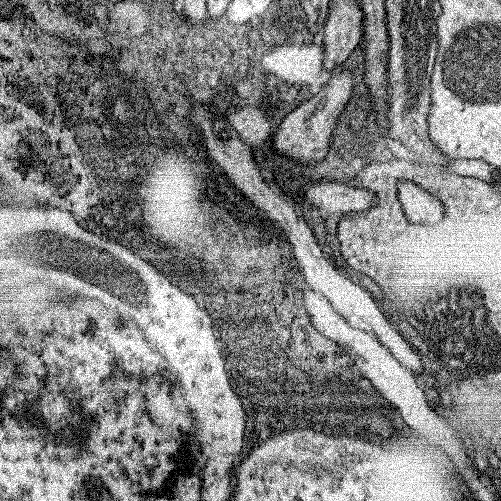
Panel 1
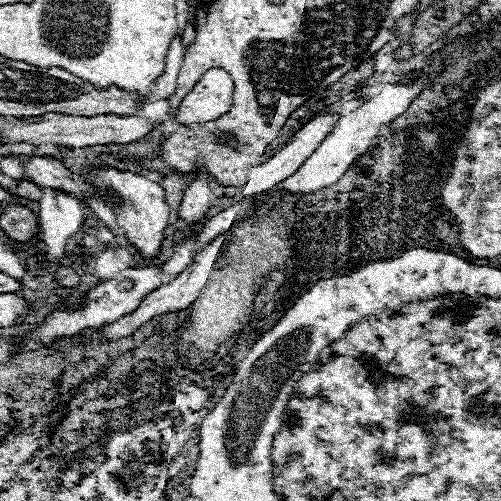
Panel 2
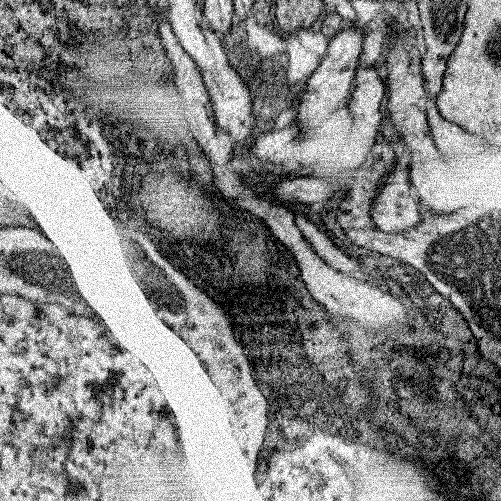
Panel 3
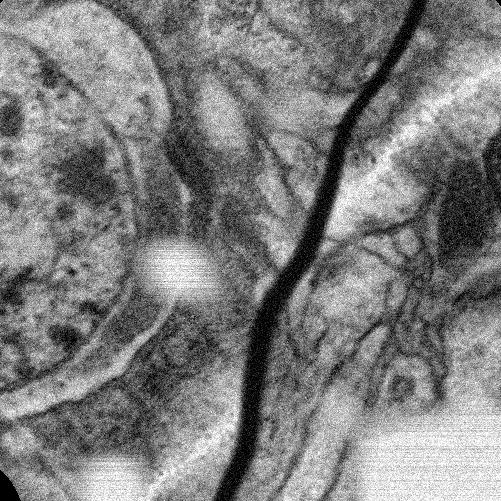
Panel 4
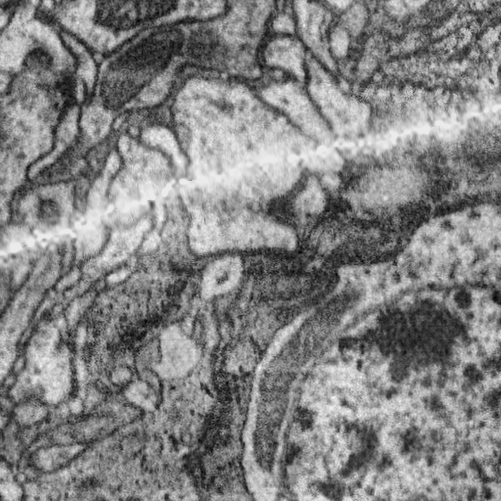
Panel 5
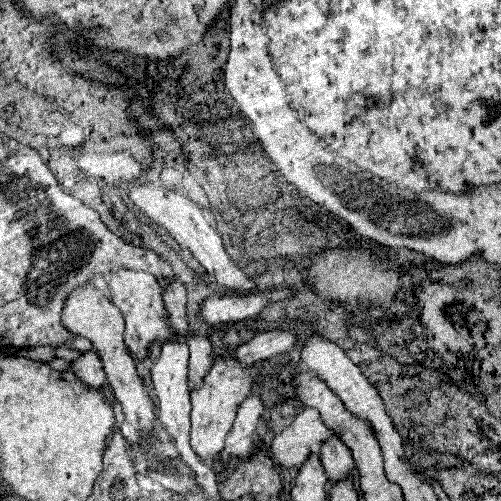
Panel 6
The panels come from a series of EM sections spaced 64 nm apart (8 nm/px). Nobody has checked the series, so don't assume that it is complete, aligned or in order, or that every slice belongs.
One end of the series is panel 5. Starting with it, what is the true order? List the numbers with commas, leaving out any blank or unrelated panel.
5, 4, 6, 3, 2, 1

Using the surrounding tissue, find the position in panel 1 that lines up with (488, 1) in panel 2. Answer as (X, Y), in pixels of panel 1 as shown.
(498, 467)

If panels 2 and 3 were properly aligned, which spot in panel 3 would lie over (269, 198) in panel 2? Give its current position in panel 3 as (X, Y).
(299, 255)

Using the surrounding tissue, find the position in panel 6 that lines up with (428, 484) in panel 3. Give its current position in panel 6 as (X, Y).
(56, 33)

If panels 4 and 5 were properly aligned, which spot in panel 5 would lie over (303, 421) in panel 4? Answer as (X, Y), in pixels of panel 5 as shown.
(51, 310)

